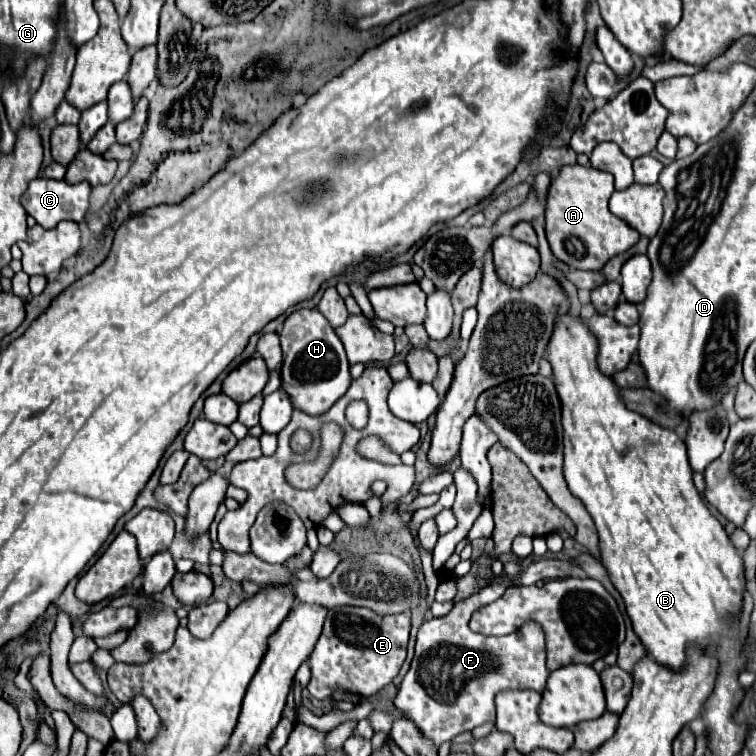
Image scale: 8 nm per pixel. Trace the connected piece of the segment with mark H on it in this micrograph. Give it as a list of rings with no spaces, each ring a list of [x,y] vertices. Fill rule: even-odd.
[[[314,308],[314,310],[296,310],[292,312],[284,328],[280,332],[282,342],[282,390],[288,392],[292,406],[304,414],[320,416],[332,408],[332,404],[348,390],[350,378],[350,364],[346,360],[346,352],[342,340],[336,336],[328,320]]]

